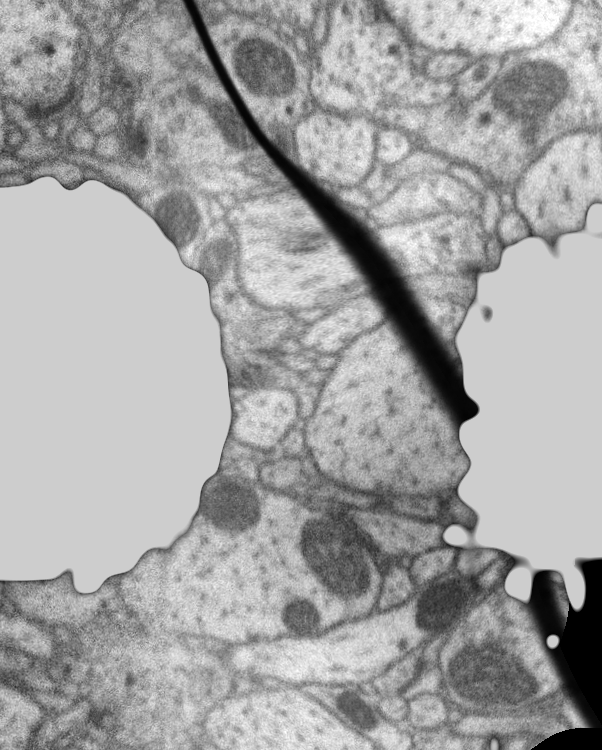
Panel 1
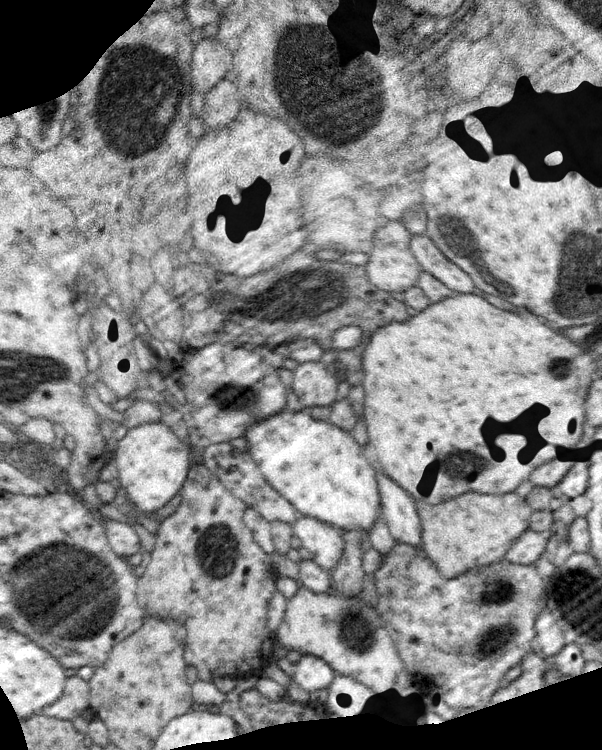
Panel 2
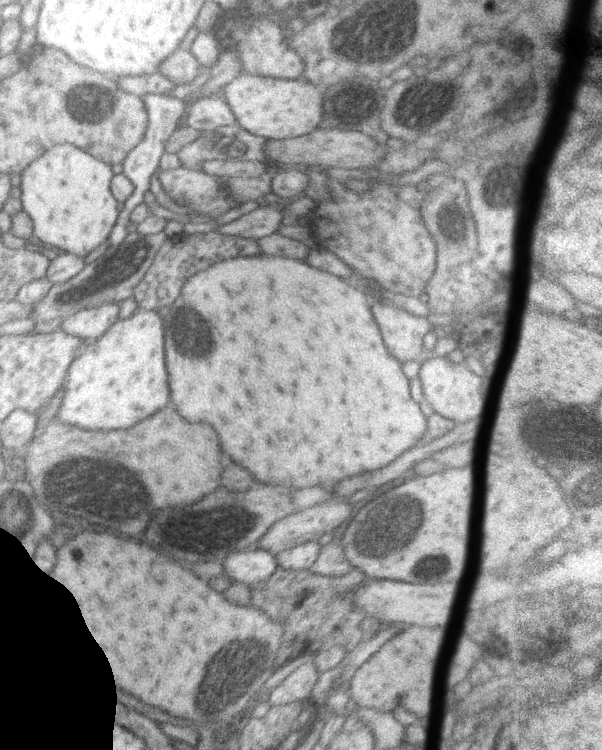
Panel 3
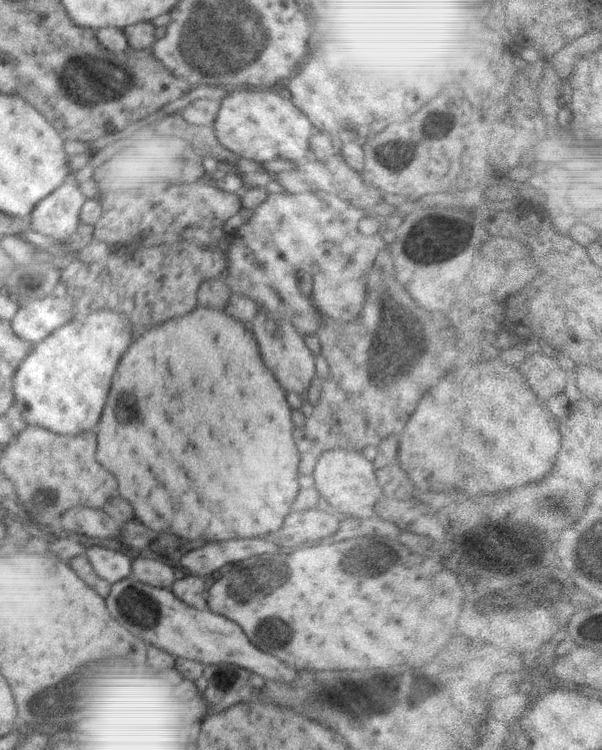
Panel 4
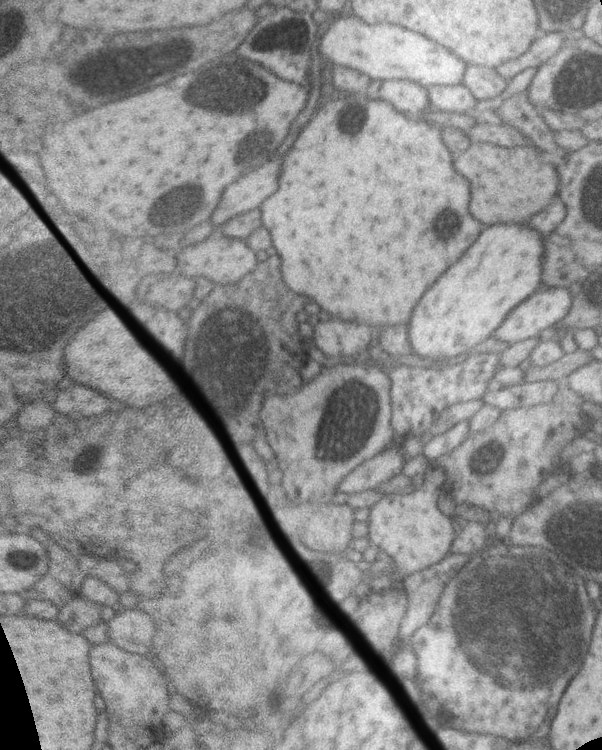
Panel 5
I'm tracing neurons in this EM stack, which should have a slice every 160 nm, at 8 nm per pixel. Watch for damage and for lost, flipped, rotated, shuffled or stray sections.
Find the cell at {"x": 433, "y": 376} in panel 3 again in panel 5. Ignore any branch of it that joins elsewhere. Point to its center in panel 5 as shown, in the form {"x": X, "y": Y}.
{"x": 225, "y": 260}

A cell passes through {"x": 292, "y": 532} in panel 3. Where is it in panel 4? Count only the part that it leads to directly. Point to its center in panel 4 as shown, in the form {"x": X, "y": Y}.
{"x": 202, "y": 562}

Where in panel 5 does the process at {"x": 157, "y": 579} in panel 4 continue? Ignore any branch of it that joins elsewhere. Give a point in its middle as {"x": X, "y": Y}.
{"x": 412, "y": 99}

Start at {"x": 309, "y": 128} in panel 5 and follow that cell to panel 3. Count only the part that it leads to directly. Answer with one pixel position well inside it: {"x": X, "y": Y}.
{"x": 287, "y": 357}

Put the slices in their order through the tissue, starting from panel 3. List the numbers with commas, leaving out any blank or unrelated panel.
3, 1, 4, 5, 2

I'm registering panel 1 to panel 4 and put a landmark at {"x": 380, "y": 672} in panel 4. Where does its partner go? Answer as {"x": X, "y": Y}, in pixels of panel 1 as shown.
{"x": 189, "y": 643}

